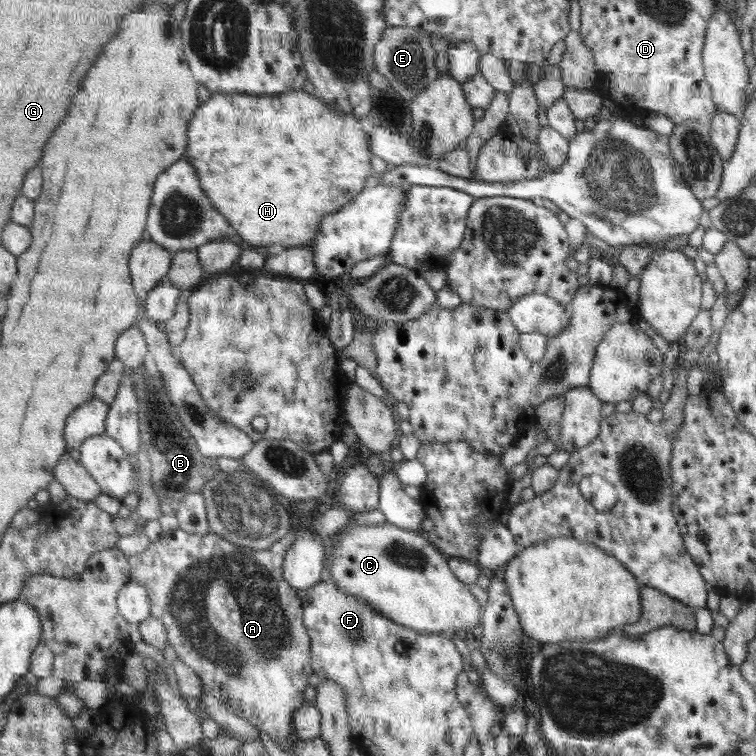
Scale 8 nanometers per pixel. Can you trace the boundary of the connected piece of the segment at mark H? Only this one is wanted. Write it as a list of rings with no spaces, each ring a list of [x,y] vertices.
[[[287,92],[286,96],[212,94],[190,122],[190,148],[184,157],[190,156],[214,207],[229,220],[244,246],[281,244],[289,248],[311,244],[320,231],[321,220],[352,203],[363,191],[366,178],[372,174],[371,134],[360,128],[359,118],[326,106],[306,92]]]

